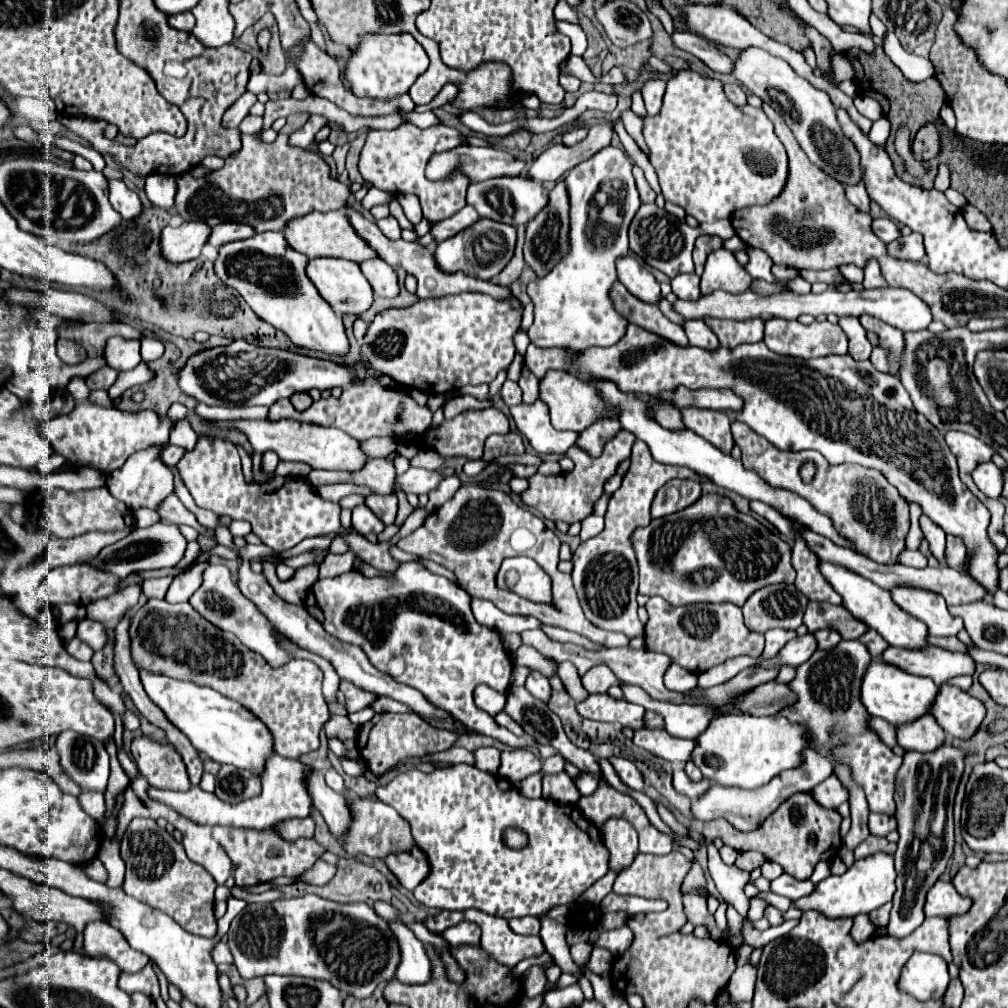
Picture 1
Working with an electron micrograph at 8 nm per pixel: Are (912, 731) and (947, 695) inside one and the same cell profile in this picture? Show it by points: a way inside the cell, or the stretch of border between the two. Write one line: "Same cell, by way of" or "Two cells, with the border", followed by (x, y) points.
Two cells, with the border (928, 713), (936, 719), (936, 722), (940, 725), (940, 728), (944, 730), (949, 739)

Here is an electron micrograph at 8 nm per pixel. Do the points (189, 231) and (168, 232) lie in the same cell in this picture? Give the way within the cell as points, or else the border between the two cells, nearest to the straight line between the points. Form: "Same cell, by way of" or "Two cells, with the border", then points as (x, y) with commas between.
Same cell, by way of (179, 238)

